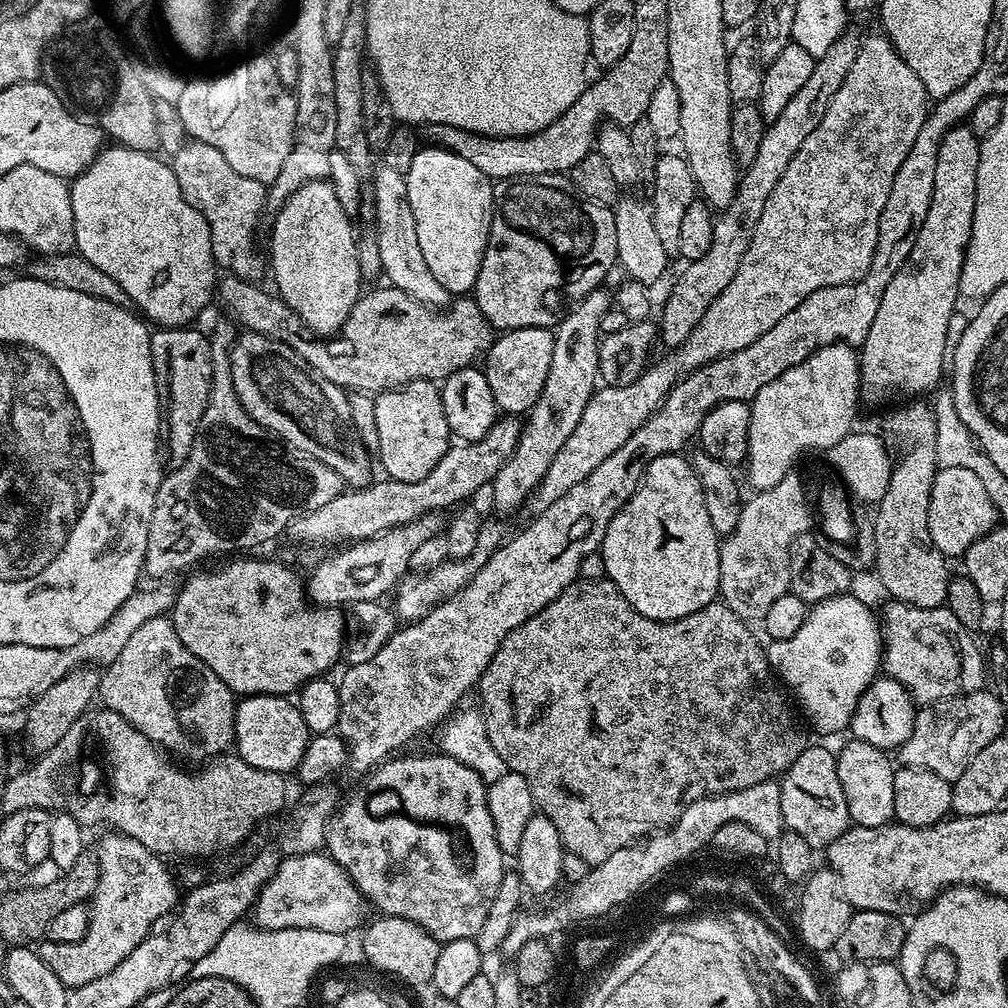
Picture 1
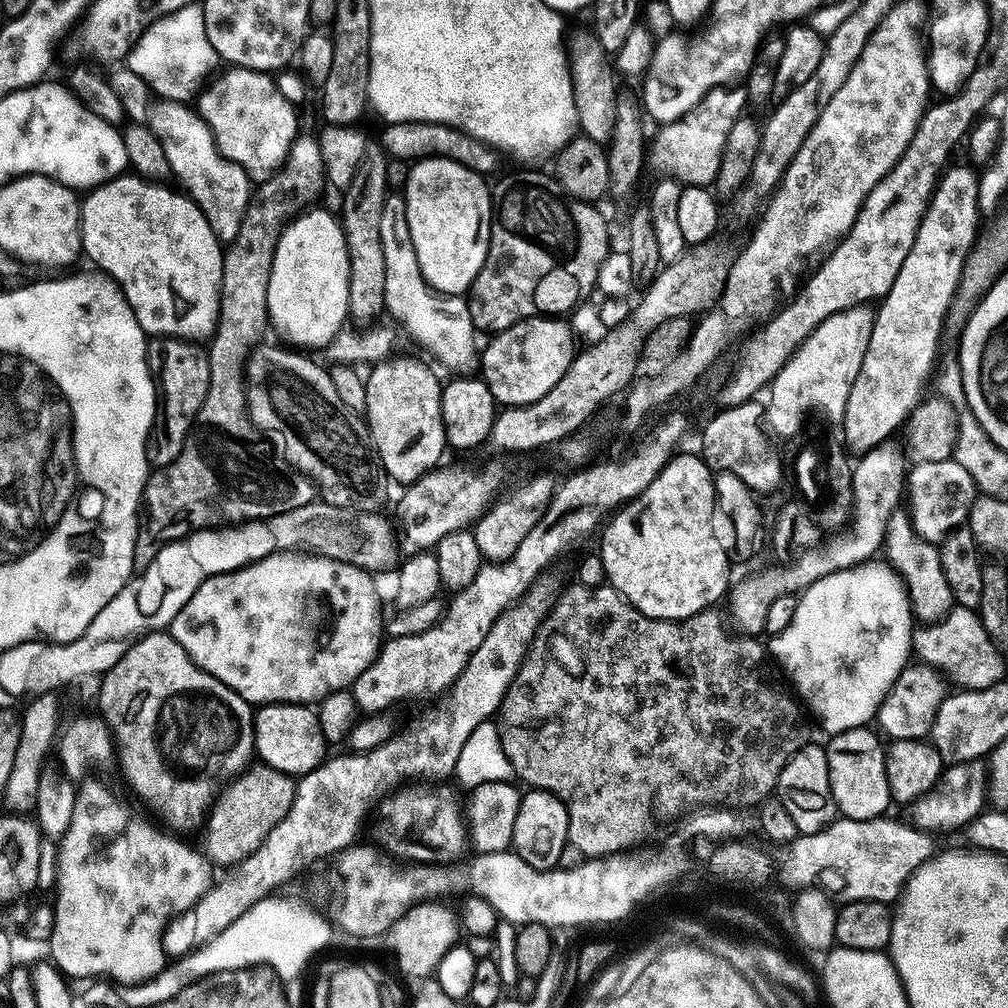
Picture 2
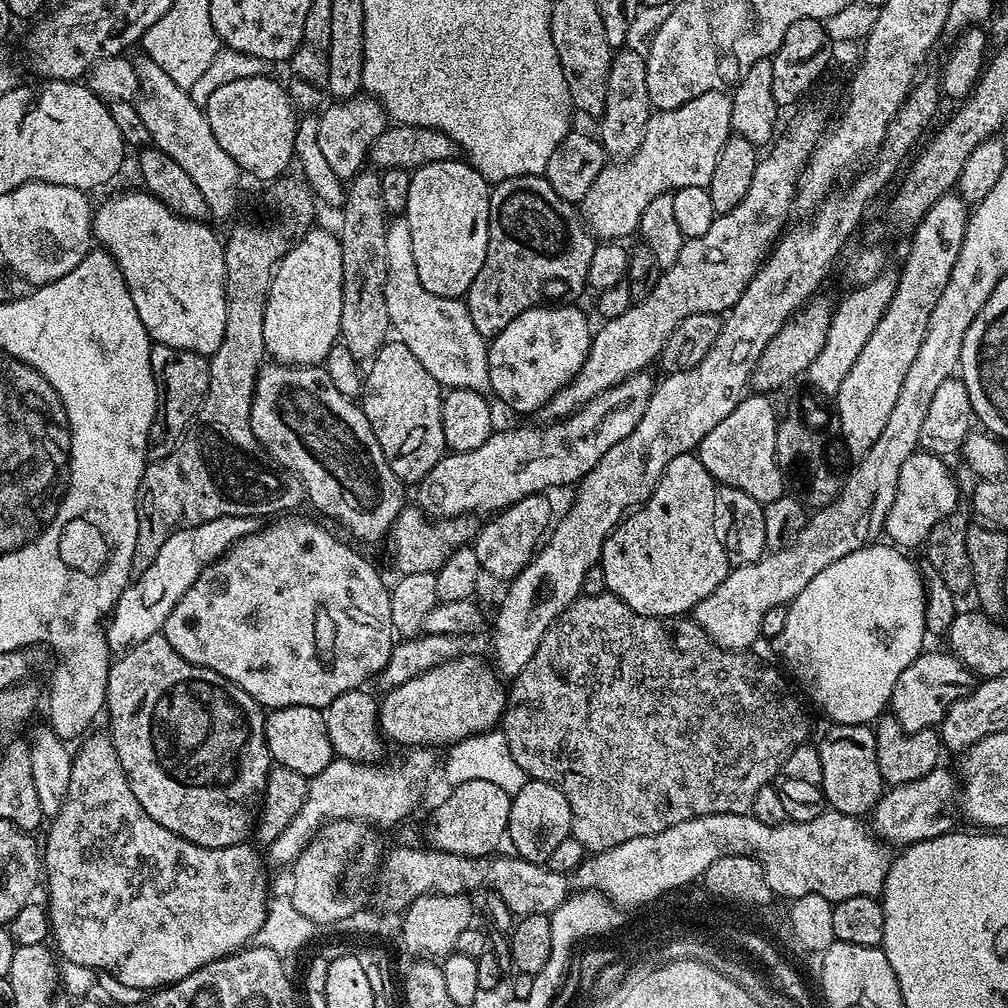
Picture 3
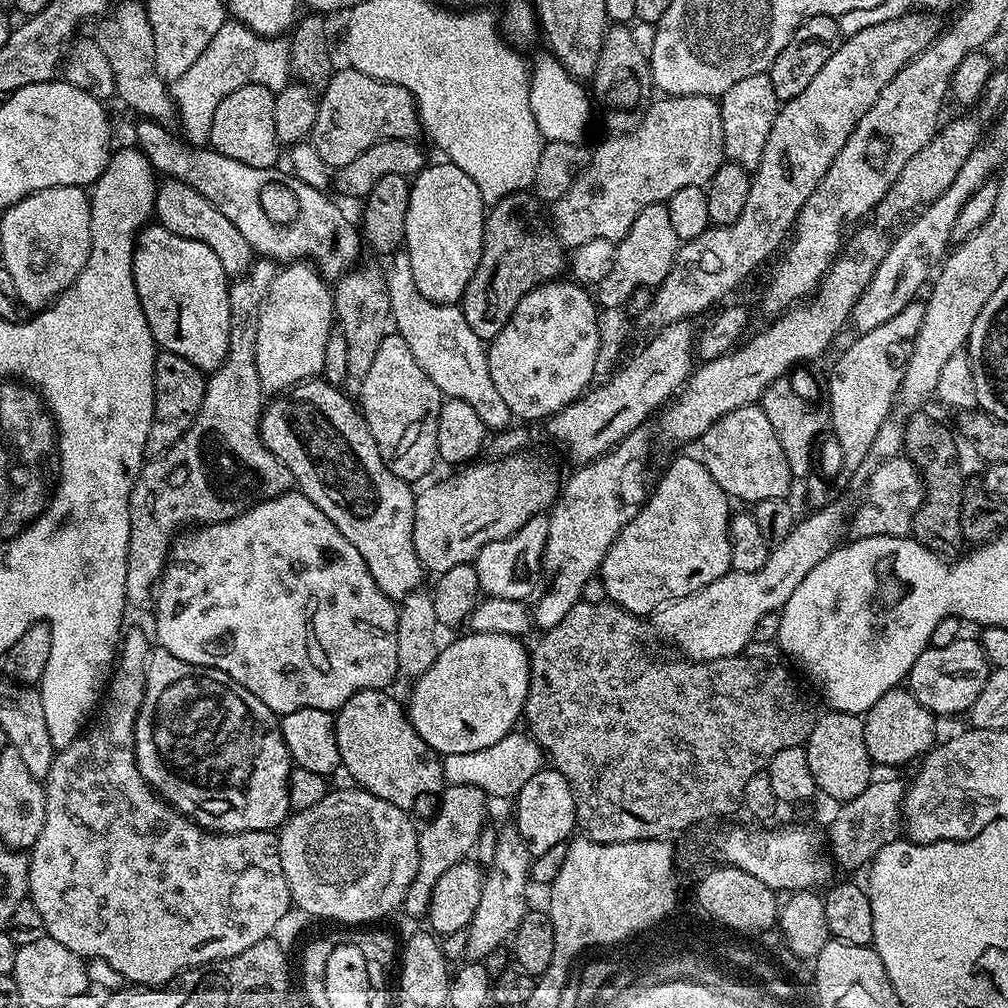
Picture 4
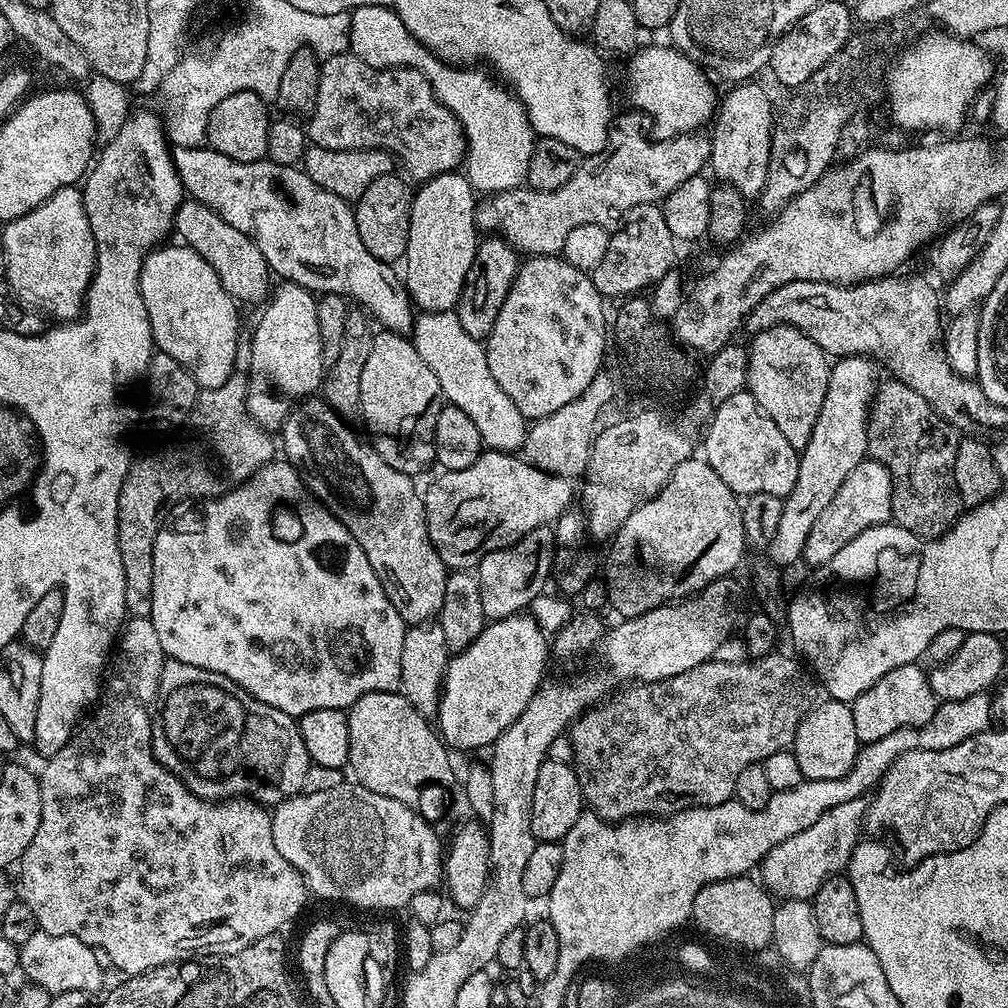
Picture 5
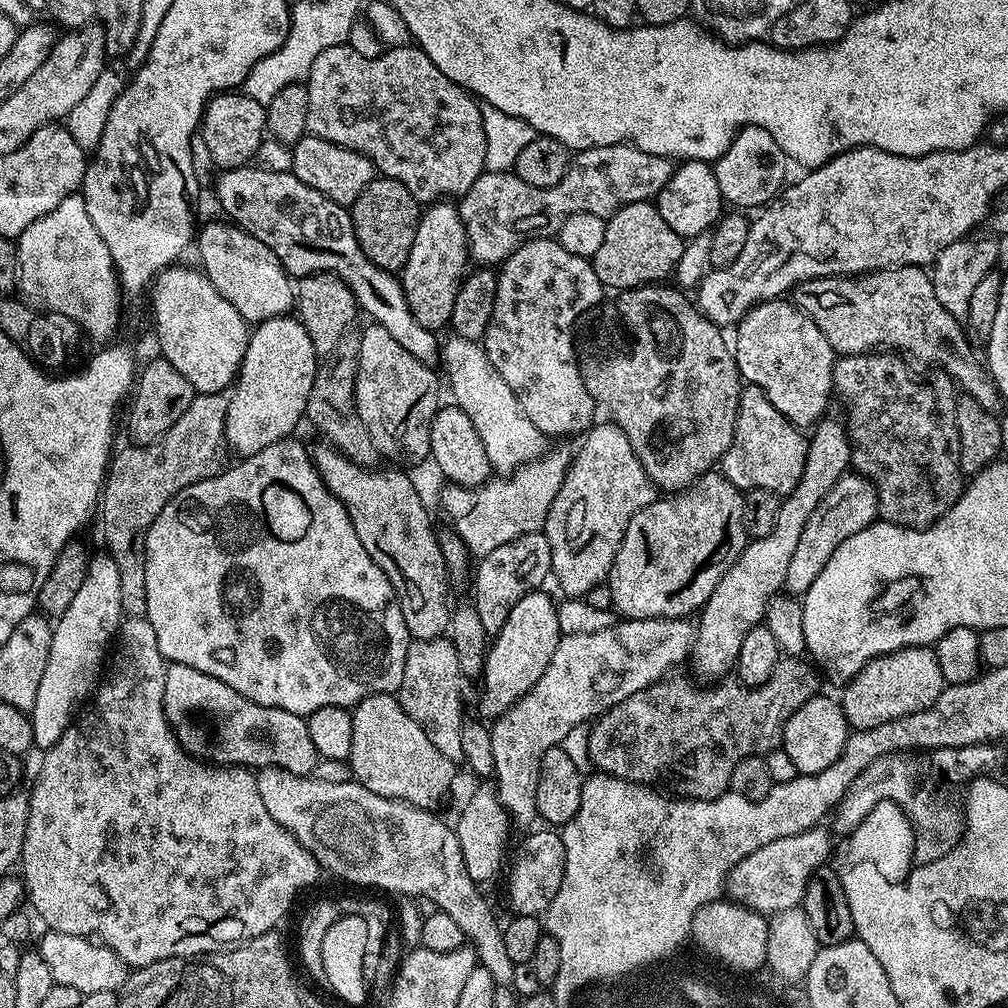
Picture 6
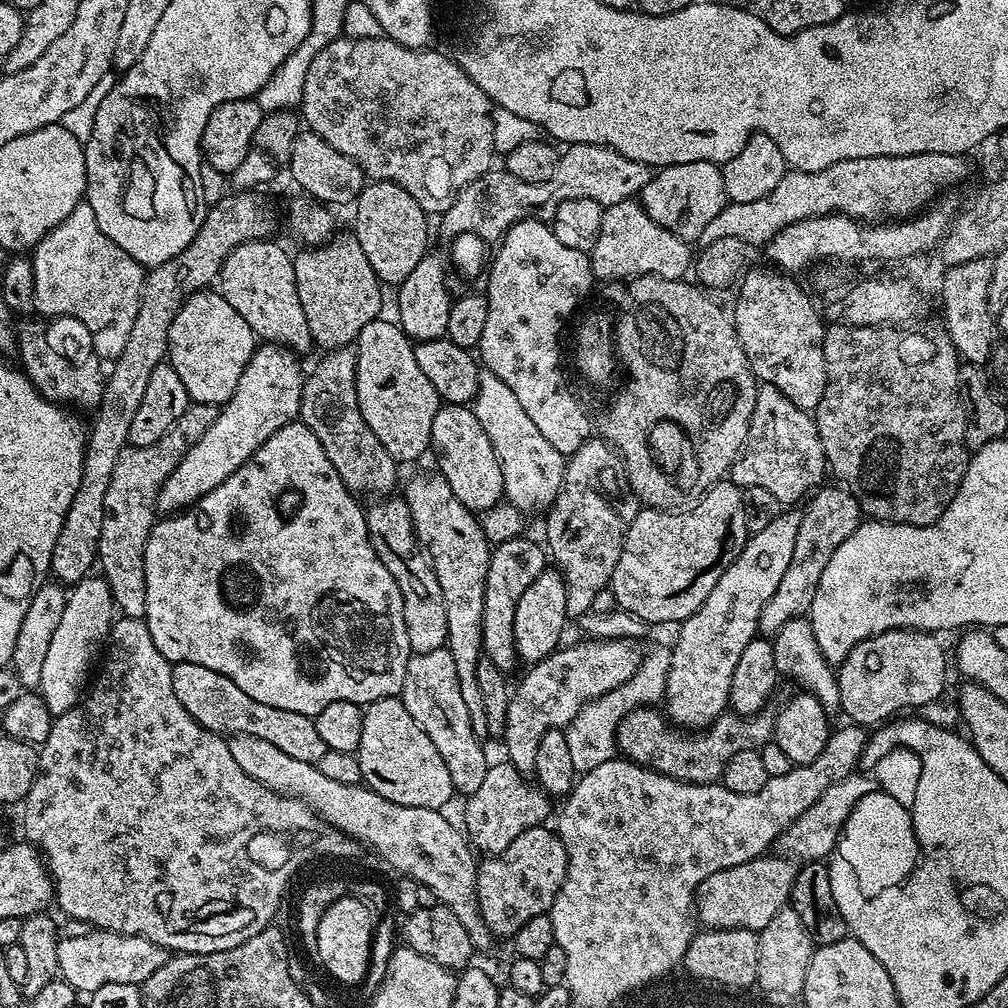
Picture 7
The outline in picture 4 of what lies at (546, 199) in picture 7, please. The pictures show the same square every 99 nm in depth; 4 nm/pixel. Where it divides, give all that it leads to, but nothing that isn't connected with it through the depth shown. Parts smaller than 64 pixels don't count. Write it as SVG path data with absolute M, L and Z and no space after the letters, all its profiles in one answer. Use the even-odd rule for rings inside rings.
M665 95L660 99L664 100L653 99L643 109L644 121L634 131L605 135L596 152L594 148L588 167L582 170L574 186L551 205L550 223L565 249L574 250L594 238L613 242L626 238L630 226L634 226L634 218L638 218L646 206L663 204L686 186L707 186L725 163L722 114L713 97Z

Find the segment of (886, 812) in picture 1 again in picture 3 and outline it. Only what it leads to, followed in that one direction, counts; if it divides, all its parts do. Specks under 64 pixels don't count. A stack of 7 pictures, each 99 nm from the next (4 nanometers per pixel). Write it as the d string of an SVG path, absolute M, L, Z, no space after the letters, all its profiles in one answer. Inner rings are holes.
M832 724L829 729L818 741L827 807L847 816L867 817L886 791L876 757L876 733L867 724Z

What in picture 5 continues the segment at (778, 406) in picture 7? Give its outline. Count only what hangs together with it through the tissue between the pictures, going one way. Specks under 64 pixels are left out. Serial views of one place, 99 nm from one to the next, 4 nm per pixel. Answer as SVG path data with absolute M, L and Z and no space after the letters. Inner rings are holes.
M747 390L730 394L730 398L715 405L702 436L702 459L741 498L750 494L785 497L794 490L794 482L798 482L800 452L790 446L786 434L774 426Z

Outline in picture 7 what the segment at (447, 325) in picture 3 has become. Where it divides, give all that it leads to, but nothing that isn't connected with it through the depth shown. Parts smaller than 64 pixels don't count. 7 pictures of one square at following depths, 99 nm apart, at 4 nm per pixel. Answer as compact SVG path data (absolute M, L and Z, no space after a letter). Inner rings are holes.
M484 370L480 373L480 388L476 391L474 411L478 422L482 422L482 430L486 430L486 438L494 446L494 454L502 466L504 494L507 503L515 505L518 511L547 513L548 509L560 493L564 481L566 458L530 422L530 414L522 410L518 398L514 398L514 390L502 382L494 373Z

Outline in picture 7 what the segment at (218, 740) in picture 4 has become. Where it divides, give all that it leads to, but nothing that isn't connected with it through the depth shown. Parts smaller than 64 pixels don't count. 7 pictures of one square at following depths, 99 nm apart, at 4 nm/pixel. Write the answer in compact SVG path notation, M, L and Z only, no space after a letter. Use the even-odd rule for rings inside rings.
M194 662L172 664L172 689L186 714L190 714L190 718L197 720L209 732L262 738L262 742L278 746L282 754L290 754L290 758L298 758L298 762L314 765L328 751L326 742L322 742L318 735L313 717L294 714L294 710L282 710L278 706L266 706L250 698L246 690L238 690L230 678L218 674L218 670L210 670L210 666L198 666Z

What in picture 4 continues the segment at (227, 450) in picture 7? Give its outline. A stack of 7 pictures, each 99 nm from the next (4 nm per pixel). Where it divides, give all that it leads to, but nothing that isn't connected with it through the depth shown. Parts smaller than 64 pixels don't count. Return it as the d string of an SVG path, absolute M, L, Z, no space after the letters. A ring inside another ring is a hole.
M289 263L270 282L258 322L258 378L265 393L284 394L289 388L319 377L324 370L326 338L334 330L332 288L311 263Z

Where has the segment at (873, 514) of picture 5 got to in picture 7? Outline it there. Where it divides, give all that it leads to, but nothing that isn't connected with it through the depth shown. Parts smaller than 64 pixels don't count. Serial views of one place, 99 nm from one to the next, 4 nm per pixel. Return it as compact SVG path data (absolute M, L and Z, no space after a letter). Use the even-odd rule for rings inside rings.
M821 487L807 501L808 509L803 509L798 538L794 538L794 558L790 558L790 566L786 574L782 574L782 582L778 582L778 590L774 590L760 615L759 631L765 637L775 637L792 619L811 613L814 594L818 594L818 582L822 582L822 574L830 558L834 558L834 550L838 550L838 546L842 546L842 542L846 542L862 523L862 513L854 497L845 488L828 487Z

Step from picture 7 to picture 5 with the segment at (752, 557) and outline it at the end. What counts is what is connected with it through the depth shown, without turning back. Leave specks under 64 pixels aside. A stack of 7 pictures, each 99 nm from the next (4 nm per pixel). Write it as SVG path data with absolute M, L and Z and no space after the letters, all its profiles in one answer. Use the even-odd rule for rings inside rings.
M845 356L837 359L831 365L831 369L826 398L822 401L821 412L818 413L818 422L812 425L810 442L806 442L806 446L800 452L798 482L794 482L794 490L790 490L790 494L784 497L782 522L778 525L772 543L766 549L767 559L775 565L786 566L803 557L806 538L810 538L810 526L814 526L814 521L822 515L822 510L826 510L834 494L838 494L838 486L846 482L846 474L850 474L850 470L854 470L854 466L858 466L858 462L862 462L868 456L868 409L871 408L872 399L876 396L881 369L877 361L867 356Z

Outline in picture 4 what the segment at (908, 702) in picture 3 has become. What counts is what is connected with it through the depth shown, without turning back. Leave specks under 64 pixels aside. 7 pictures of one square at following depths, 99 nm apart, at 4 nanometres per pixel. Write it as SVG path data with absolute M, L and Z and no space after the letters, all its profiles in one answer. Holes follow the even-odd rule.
M961 638L950 642L950 646L942 646L941 648L927 647L922 654L918 654L918 662L914 662L914 666L908 671L906 677L906 687L908 691L914 694L914 698L918 698L918 702L922 702L922 706L926 706L926 710L930 710L933 716L943 718L943 716L956 716L967 713L968 709L974 706L974 702L978 702L978 694L982 694L982 686L986 686L990 665L988 656L984 653L979 639Z

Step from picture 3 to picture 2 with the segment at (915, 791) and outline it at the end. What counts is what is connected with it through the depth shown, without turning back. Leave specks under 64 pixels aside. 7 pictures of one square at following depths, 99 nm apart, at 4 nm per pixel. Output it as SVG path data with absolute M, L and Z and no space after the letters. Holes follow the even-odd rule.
M983 759L967 764L949 763L938 781L925 796L911 801L911 823L929 834L950 832L954 828L967 829L968 825L985 811L990 796L990 772ZM985 804L985 805L984 805Z

